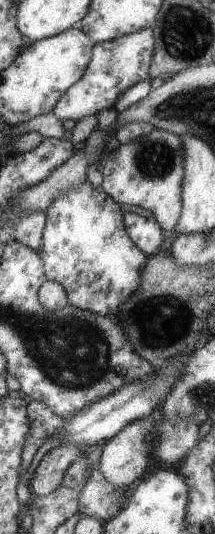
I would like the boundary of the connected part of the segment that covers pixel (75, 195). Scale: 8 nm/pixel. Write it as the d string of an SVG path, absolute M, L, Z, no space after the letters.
M88 180L76 190L66 190L56 196L55 203L46 210L46 226L42 232L42 246L38 255L43 260L47 281L55 281L67 292L68 306L82 311L98 313L100 316L116 315L124 300L138 290L140 272L149 257L141 252L128 237L123 224L126 209L118 201L108 196L102 188L96 188Z

